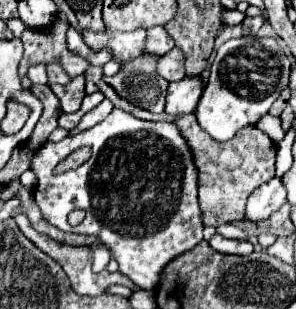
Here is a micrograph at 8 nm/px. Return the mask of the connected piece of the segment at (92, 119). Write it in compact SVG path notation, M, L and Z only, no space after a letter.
M102 100L94 110L90 110L88 114L84 114L82 116L82 120L78 122L78 126L76 128L72 128L70 132L68 132L68 136L72 136L72 134L78 134L78 130L88 130L88 128L92 128L92 126L96 126L98 122L102 122L108 114L112 112L112 102L110 100Z

